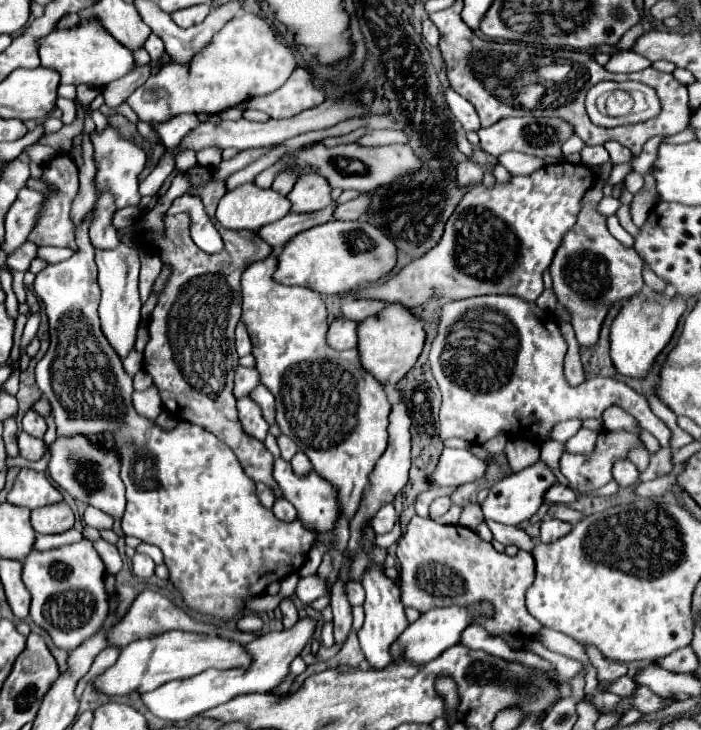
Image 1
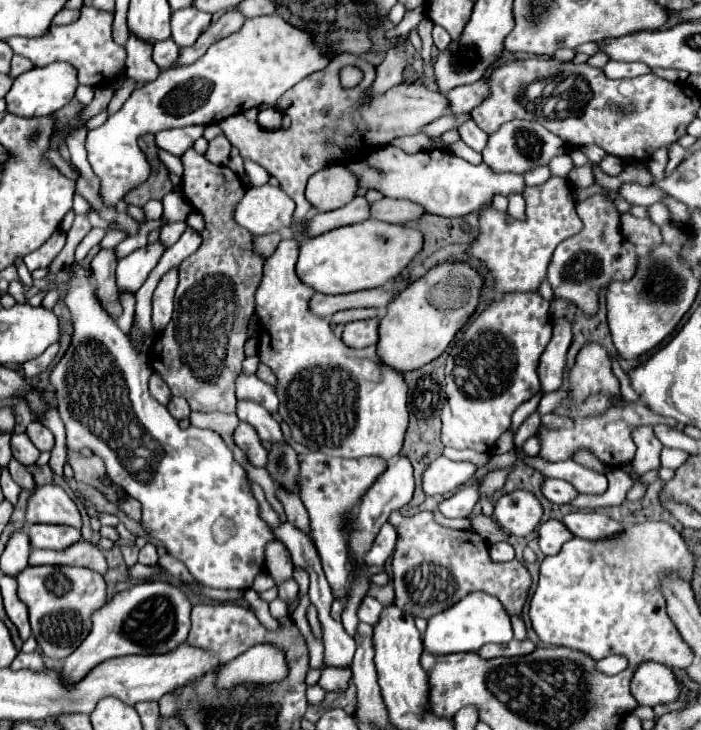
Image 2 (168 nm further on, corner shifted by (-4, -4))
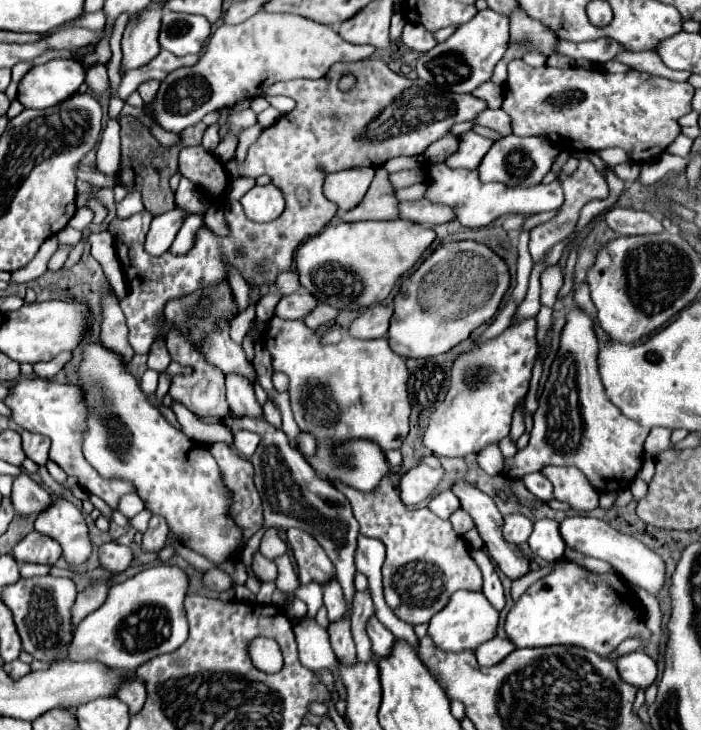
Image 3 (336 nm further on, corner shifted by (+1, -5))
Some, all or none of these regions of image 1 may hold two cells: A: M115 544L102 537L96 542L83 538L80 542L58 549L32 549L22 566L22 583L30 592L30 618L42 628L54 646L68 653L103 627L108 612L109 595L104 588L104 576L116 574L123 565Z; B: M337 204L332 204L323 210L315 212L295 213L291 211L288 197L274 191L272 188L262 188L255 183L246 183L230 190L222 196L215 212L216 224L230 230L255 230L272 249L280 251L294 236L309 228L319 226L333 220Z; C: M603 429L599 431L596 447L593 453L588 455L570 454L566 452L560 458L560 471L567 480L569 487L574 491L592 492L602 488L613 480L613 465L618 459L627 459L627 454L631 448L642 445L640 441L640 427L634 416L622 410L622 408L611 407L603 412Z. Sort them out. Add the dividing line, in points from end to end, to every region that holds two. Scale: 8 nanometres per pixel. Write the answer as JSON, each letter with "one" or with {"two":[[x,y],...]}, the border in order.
{"A":{"two":[[93,542],[93,547],[106,571]]},"B":{"two":[[291,211],[276,221],[260,227],[257,231]]},"C":{"two":[[603,429],[624,430],[638,436]]}}

